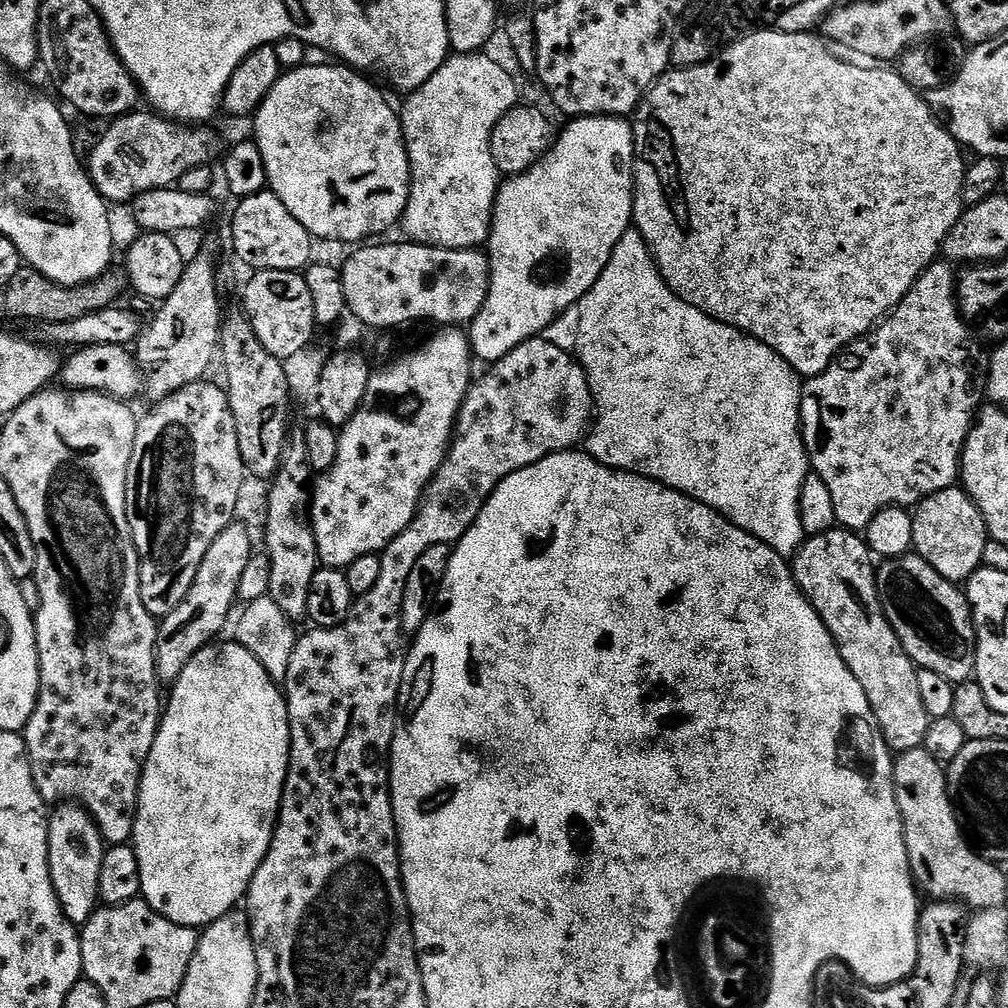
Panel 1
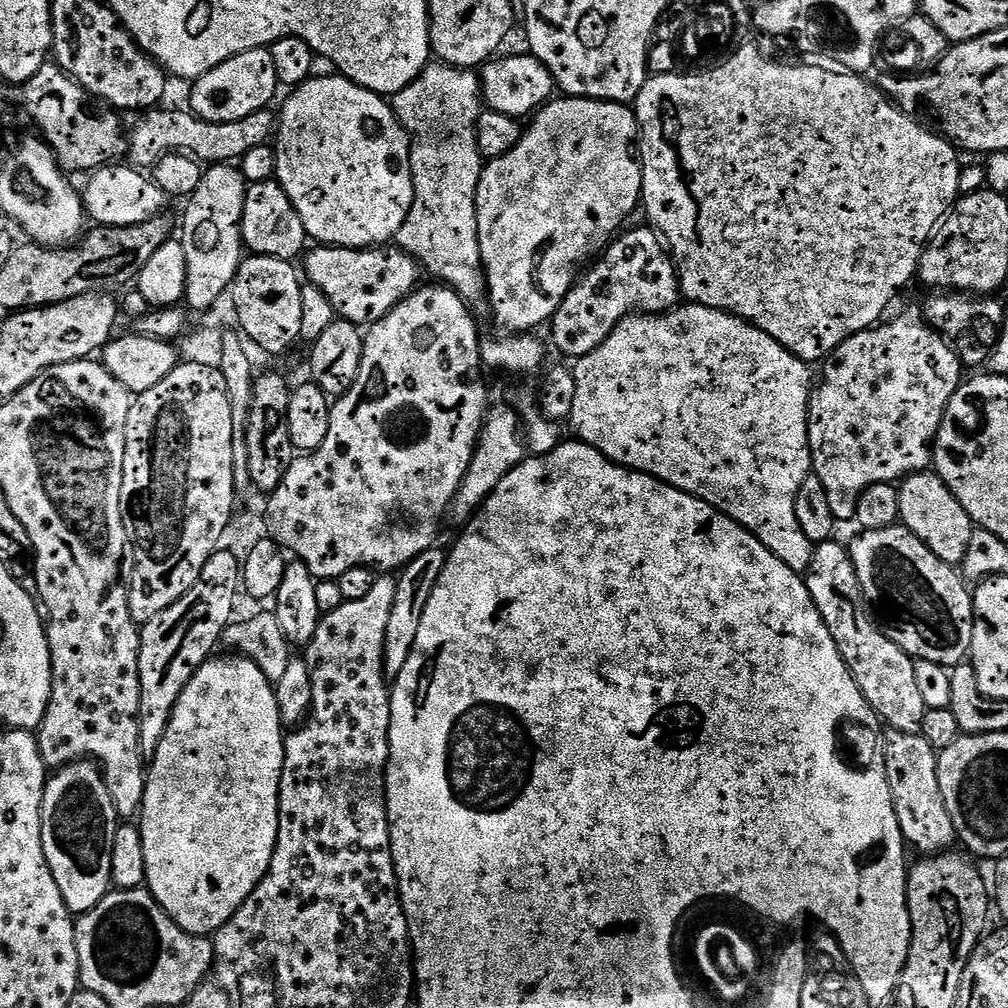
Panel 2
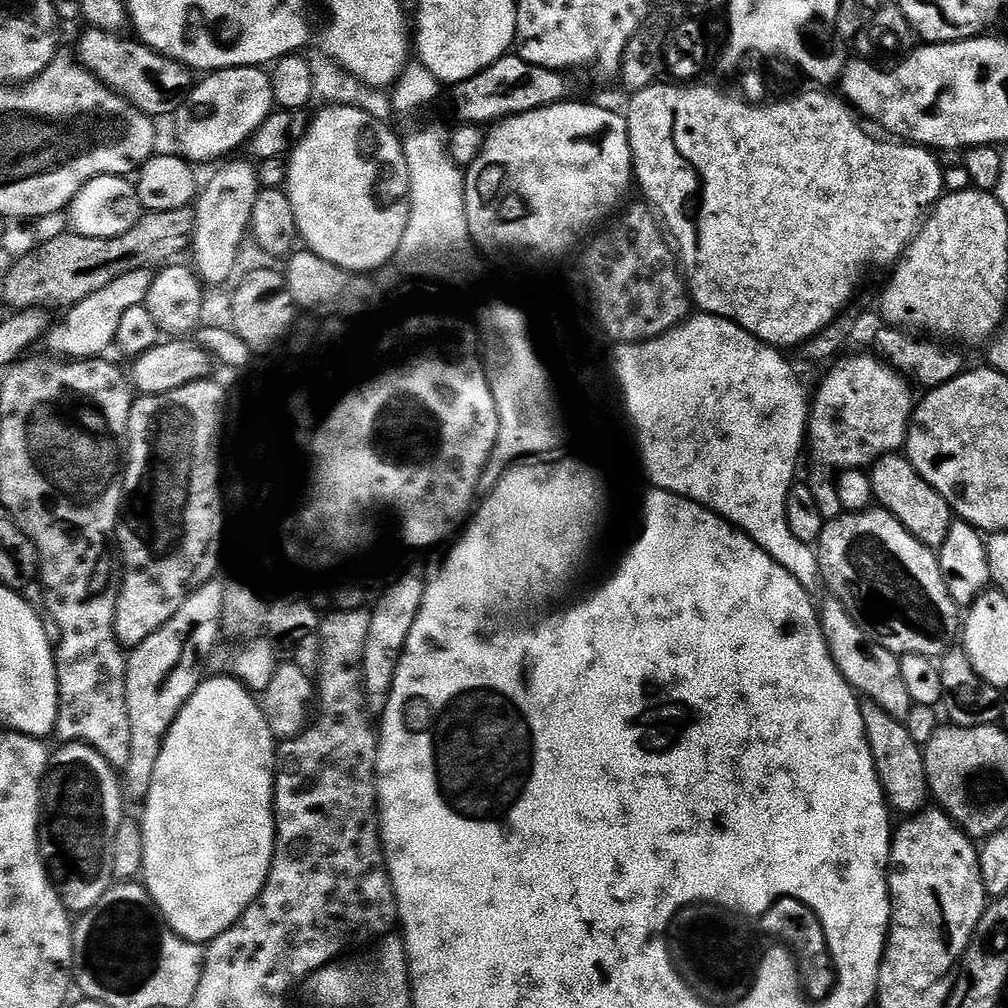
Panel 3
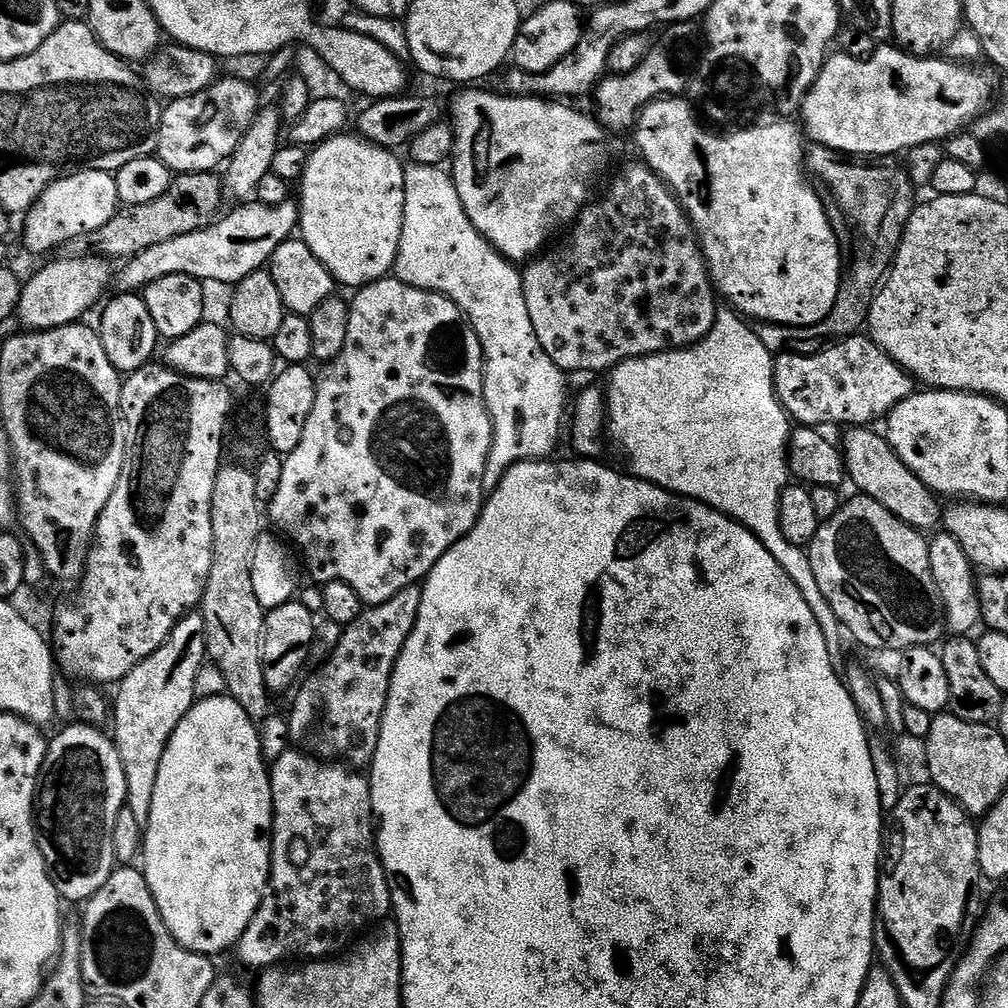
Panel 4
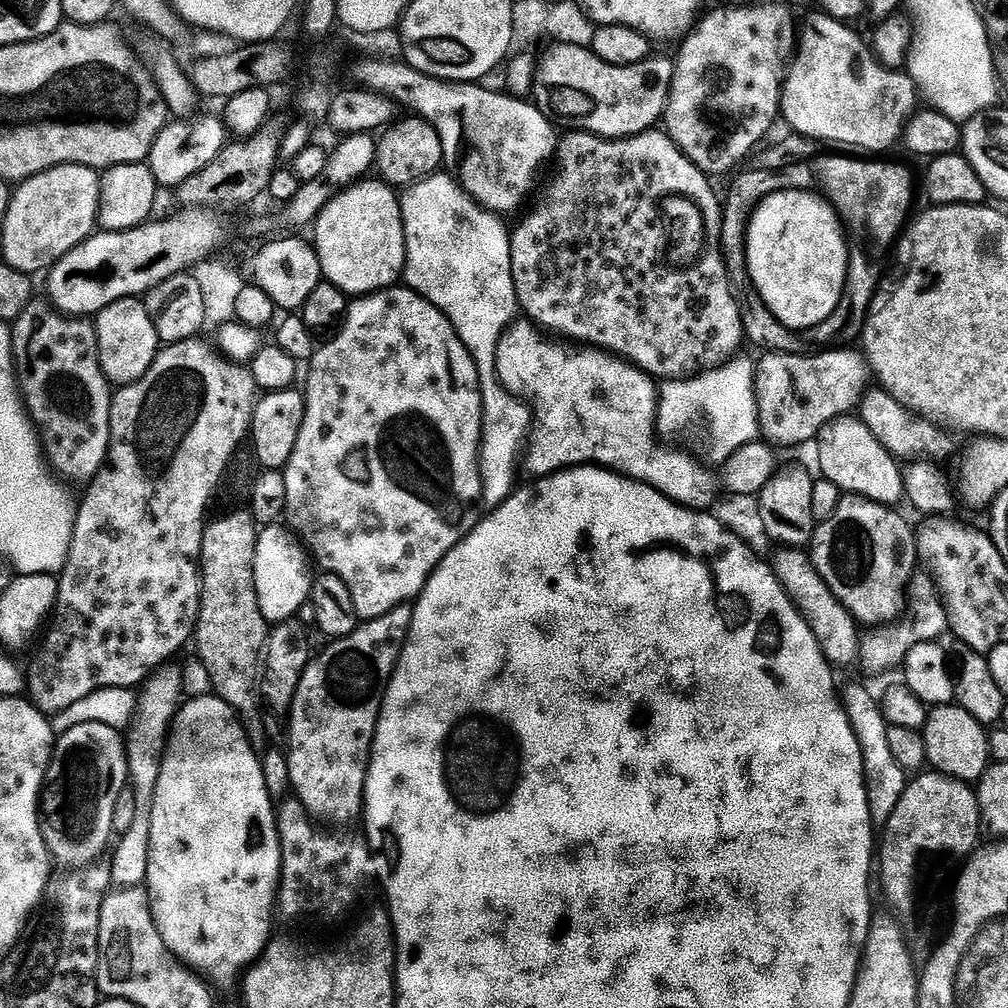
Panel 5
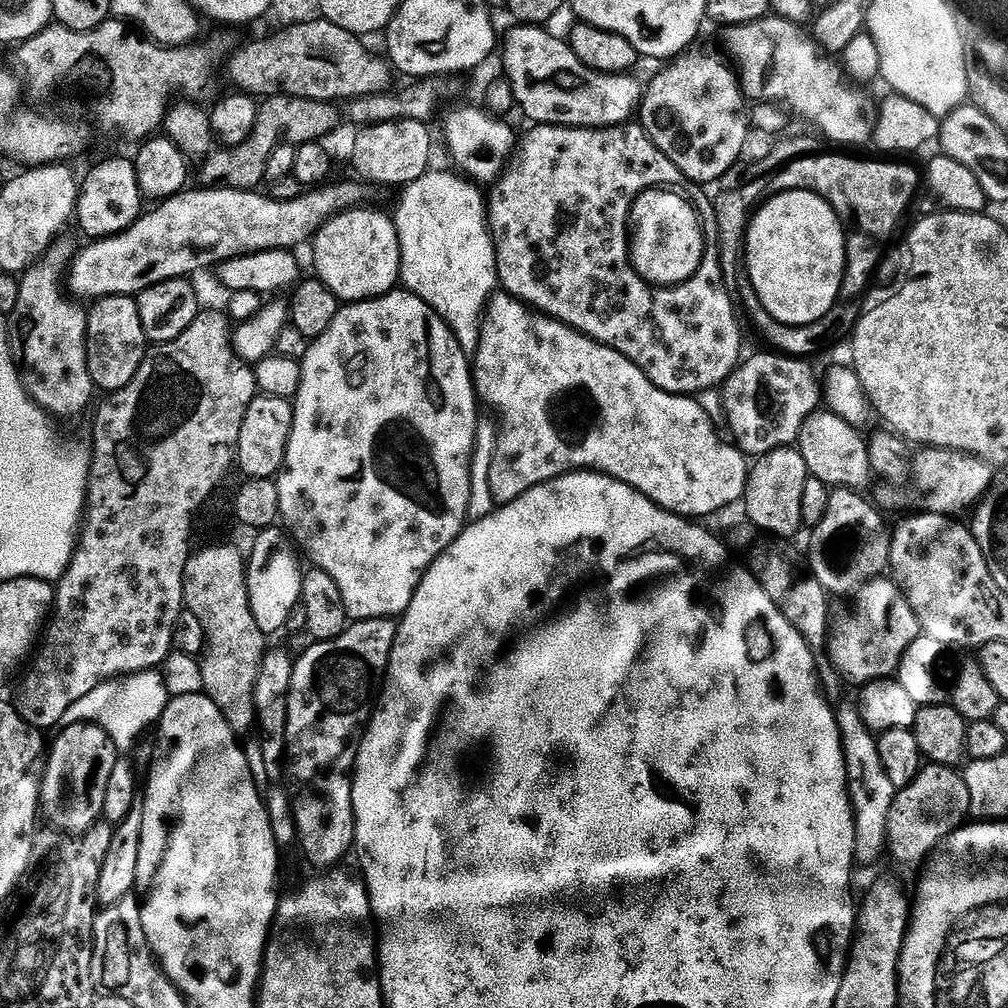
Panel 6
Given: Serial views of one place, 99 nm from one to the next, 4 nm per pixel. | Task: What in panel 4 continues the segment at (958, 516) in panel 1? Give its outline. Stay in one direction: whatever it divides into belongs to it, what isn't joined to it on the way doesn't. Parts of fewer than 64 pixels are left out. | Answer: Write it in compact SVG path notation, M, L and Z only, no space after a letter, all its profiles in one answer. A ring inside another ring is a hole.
M856 426L844 436L842 459L850 480L860 487L859 491L870 499L876 500L886 510L893 512L902 522L912 528L925 530L941 523L942 504L937 493L923 484L898 458L898 454L888 445L883 435L875 436L867 427ZM937 500L937 501L936 501Z

